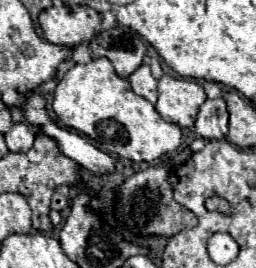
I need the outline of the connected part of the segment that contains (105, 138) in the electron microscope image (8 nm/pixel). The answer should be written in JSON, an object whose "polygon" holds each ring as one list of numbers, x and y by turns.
{"polygon":[[94,58,88,64,74,64,54,90,52,108,68,126,96,140,104,152,128,158,132,162,154,162,178,150,182,130,178,124,164,122,154,106,132,92,130,82,116,76,108,58]]}

